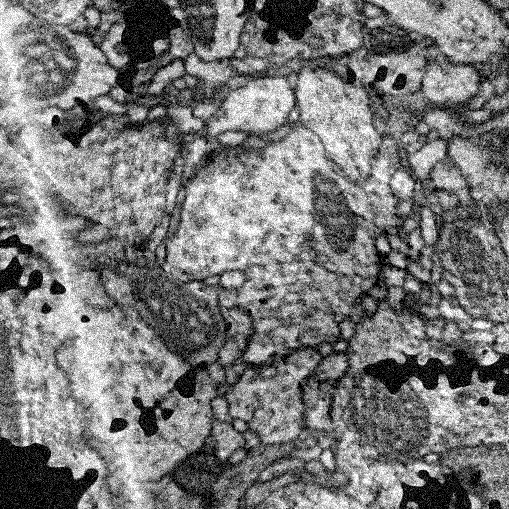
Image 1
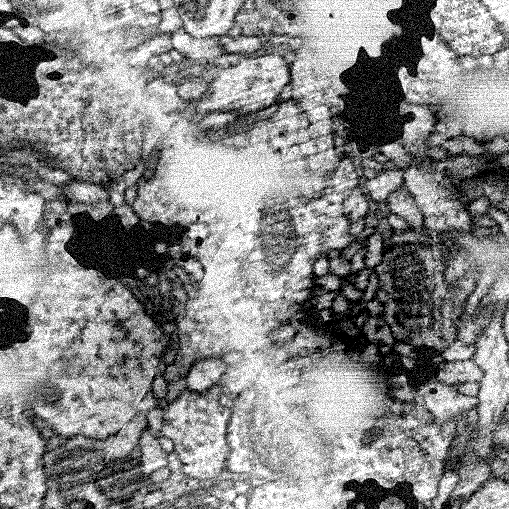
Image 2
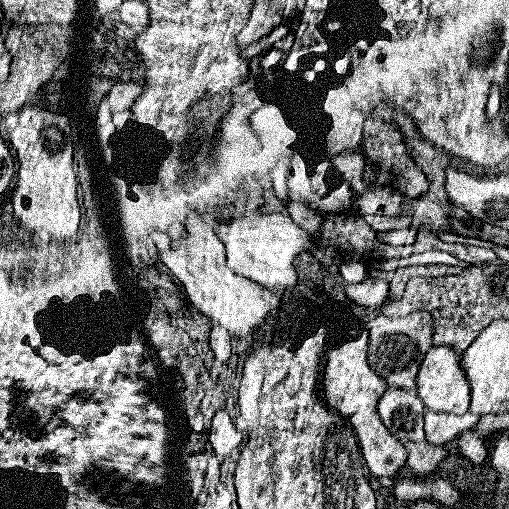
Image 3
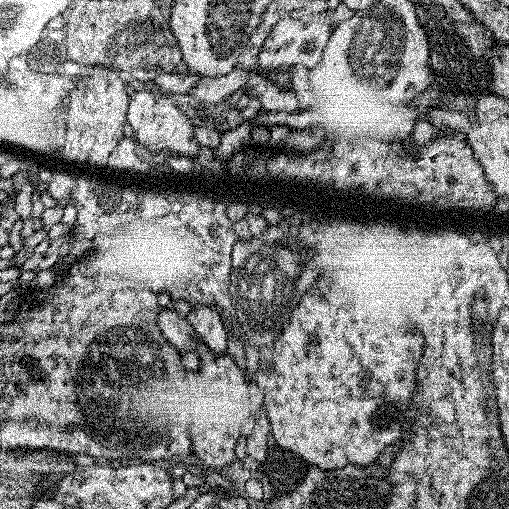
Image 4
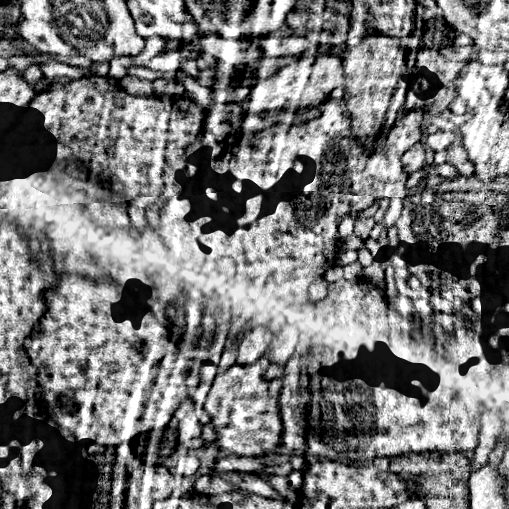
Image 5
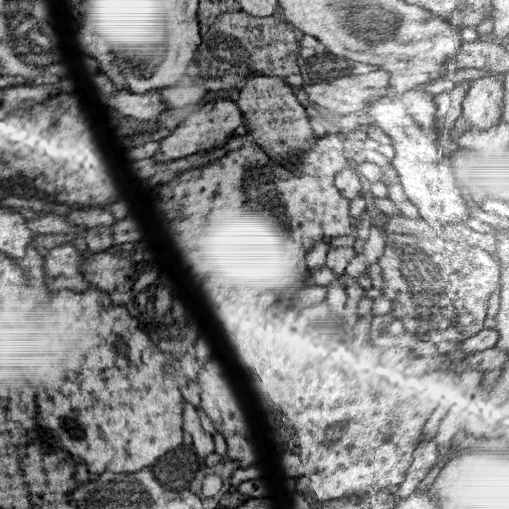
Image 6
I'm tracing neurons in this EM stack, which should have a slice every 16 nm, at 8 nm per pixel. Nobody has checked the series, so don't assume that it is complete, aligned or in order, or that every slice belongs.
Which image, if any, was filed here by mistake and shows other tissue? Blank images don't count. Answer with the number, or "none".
3

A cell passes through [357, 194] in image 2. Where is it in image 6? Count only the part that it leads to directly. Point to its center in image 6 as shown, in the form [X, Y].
[347, 182]

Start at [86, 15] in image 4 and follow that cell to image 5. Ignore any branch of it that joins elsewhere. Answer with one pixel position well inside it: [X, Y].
[350, 0]

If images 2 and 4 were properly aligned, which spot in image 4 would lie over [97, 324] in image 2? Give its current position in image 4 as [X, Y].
[334, 341]

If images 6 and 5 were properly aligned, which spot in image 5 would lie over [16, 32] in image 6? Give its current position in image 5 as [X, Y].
[57, 11]

